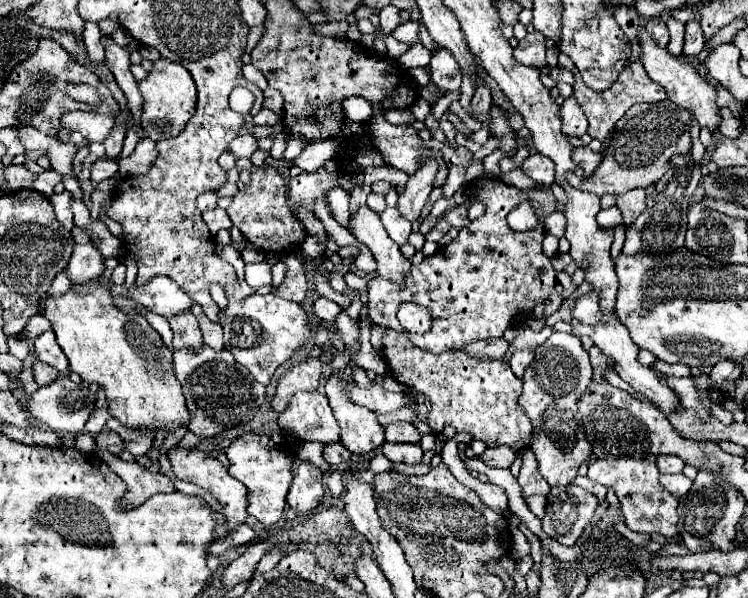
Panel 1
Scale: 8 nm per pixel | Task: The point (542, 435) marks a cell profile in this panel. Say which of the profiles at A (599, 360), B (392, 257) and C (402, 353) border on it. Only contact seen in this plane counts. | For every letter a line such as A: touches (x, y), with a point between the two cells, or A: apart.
A: touches (591, 364)
B: apart
C: touches (525, 412)

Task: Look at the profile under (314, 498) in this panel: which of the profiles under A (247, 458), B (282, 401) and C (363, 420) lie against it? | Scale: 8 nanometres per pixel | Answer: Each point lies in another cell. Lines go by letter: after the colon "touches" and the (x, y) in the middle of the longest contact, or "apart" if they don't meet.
A: touches (291, 481)
B: apart
C: apart

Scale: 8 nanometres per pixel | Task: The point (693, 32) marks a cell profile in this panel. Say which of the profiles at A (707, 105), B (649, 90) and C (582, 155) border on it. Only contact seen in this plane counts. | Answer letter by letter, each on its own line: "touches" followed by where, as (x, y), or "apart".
A: touches (687, 56)
B: apart
C: apart

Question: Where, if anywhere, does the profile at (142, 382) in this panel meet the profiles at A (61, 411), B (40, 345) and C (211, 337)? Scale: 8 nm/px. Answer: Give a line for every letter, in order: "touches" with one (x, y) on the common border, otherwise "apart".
A: touches (90, 384)
B: touches (61, 348)
C: apart

